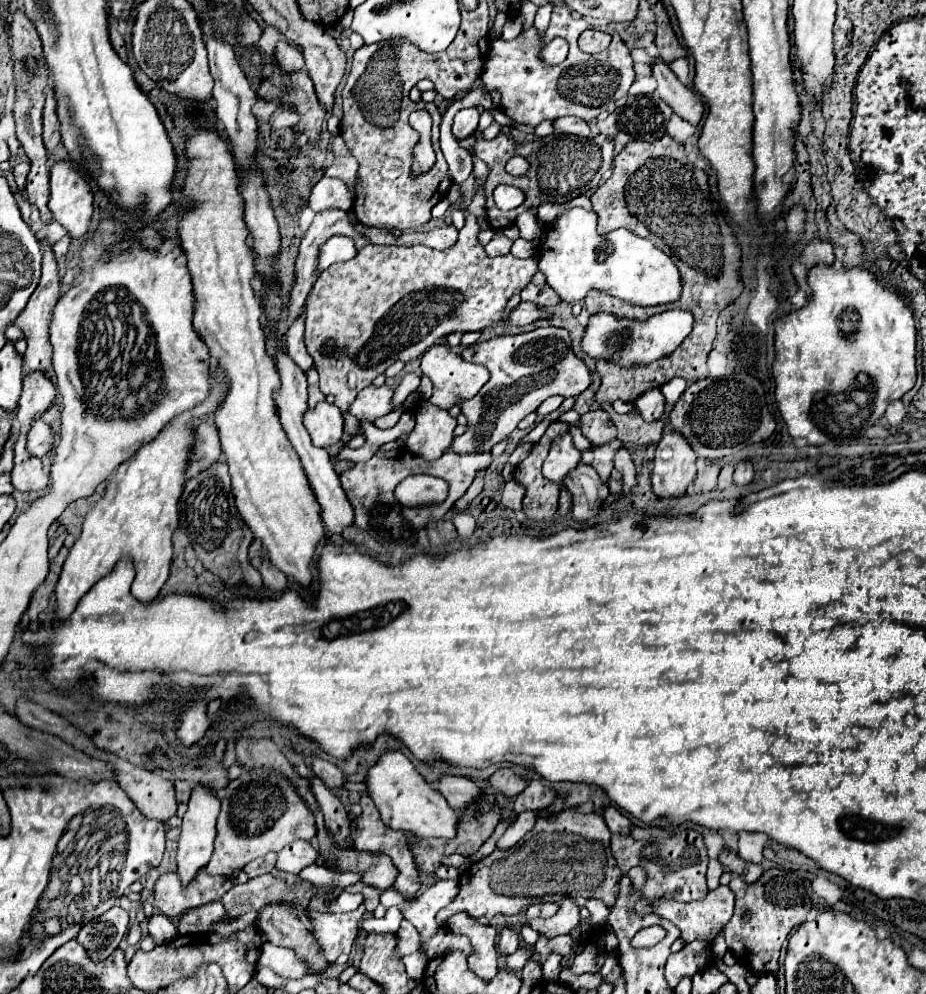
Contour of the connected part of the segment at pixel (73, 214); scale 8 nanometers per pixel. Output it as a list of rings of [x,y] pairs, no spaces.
[[[54,163],[50,171],[50,201],[54,221],[68,229],[70,237],[86,235],[92,217],[92,189],[72,163]]]

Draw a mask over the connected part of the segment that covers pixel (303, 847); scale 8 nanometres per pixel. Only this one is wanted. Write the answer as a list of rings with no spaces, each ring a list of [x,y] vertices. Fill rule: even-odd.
[[[292,841],[292,845],[286,845],[282,851],[278,851],[276,869],[298,875],[306,865],[312,865],[316,859],[316,849],[308,841]]]

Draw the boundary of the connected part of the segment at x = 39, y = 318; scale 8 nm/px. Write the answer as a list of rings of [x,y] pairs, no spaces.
[[[46,239],[40,241],[40,245],[42,245],[42,251],[44,251],[42,279],[40,279],[36,291],[32,293],[24,313],[16,319],[16,325],[28,337],[28,349],[26,349],[26,355],[24,355],[24,373],[28,373],[28,369],[44,369],[44,371],[52,369],[52,345],[48,341],[48,321],[50,321],[52,307],[56,305],[56,301],[60,297],[60,277],[58,277],[58,265],[56,265],[56,259],[54,259],[54,253],[52,253],[52,245]]]

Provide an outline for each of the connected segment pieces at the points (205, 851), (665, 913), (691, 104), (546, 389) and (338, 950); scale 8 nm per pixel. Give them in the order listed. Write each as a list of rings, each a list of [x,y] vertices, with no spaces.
[[[194,789],[192,797],[188,801],[188,811],[182,817],[182,833],[178,841],[178,877],[182,881],[182,887],[186,887],[200,869],[206,867],[206,863],[212,857],[214,851],[214,837],[216,837],[216,817],[220,813],[220,801],[208,793],[208,789]]]
[[[718,887],[714,891],[708,891],[708,895],[700,901],[690,901],[690,903],[680,903],[680,901],[672,901],[672,899],[656,899],[649,904],[643,897],[636,902],[634,910],[640,916],[648,913],[655,913],[659,917],[670,919],[680,931],[682,931],[682,939],[686,943],[692,943],[694,939],[702,939],[702,941],[712,941],[722,927],[730,921],[732,911],[734,911],[734,897],[732,891],[728,887]]]
[[[662,61],[654,65],[654,79],[658,81],[656,93],[660,95],[660,99],[666,101],[678,117],[690,121],[696,127],[704,115],[702,97],[686,85],[682,85],[678,77],[672,73],[672,69]]]
[[[538,327],[528,333],[494,337],[466,347],[460,355],[466,361],[482,363],[490,371],[490,381],[476,397],[464,401],[462,413],[468,417],[468,431],[454,439],[452,451],[490,451],[492,445],[508,437],[528,413],[536,411],[544,399],[552,395],[576,397],[588,389],[592,383],[592,373],[586,363],[574,355],[568,341],[570,335],[566,329]]]
[[[360,905],[352,913],[320,913],[320,911],[316,911],[314,935],[316,935],[318,945],[324,949],[328,961],[334,963],[338,955],[350,953],[364,913],[366,913],[364,905]]]

